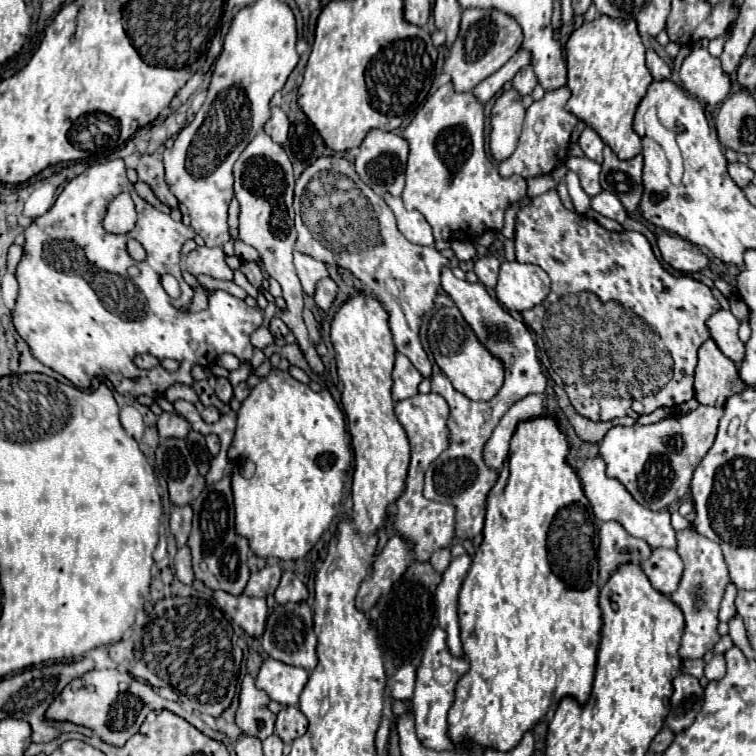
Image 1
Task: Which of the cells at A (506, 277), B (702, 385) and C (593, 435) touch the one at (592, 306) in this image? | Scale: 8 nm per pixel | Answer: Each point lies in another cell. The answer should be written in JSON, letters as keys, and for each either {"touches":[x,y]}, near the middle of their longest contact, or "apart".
{"A":{"touches":[548,277]},"B":{"touches":[695,366]},"C":{"touches":[591,419]}}

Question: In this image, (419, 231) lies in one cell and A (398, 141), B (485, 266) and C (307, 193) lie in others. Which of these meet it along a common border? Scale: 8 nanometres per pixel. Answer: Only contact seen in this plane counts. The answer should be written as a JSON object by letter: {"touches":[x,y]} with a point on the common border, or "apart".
{"A":{"touches":[391,194]},"B":"apart","C":{"touches":[398,226]}}

